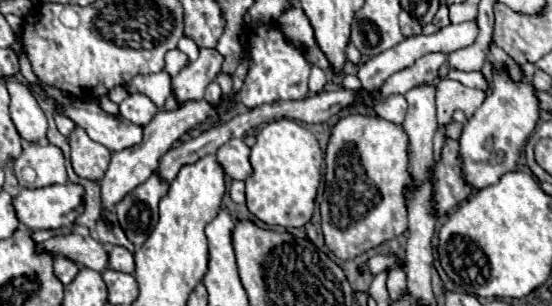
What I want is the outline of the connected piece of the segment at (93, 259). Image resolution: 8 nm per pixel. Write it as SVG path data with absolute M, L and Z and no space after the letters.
M70 232L40 242L40 248L48 248L48 252L52 254L64 254L70 260L96 272L104 272L108 266L108 252L104 250L104 244L94 240L92 236Z

